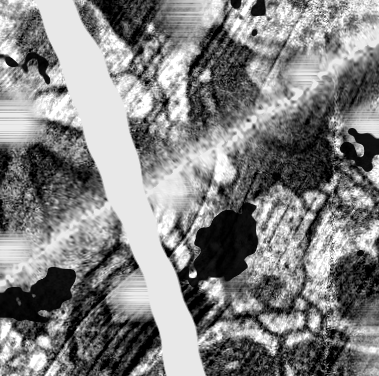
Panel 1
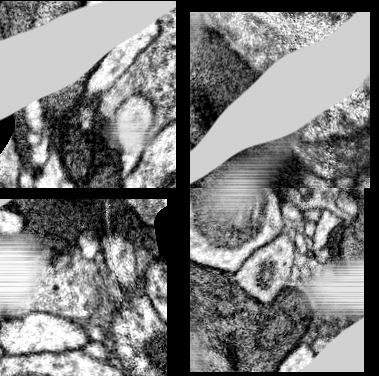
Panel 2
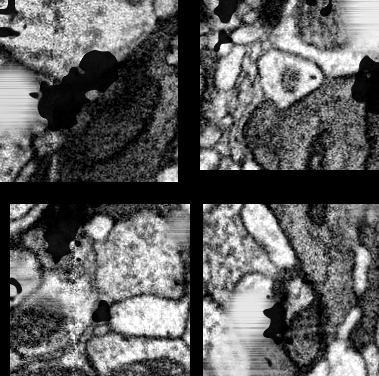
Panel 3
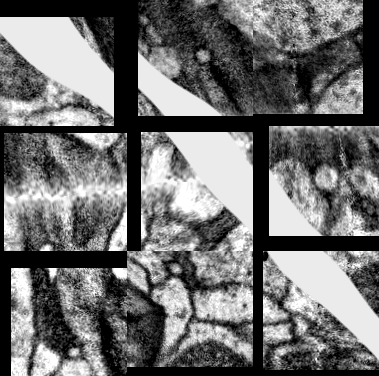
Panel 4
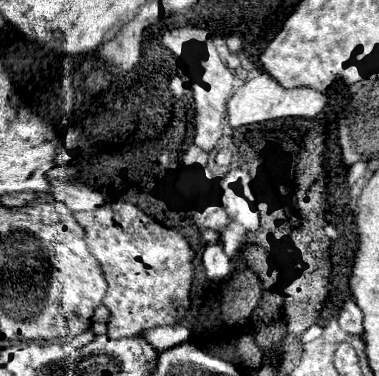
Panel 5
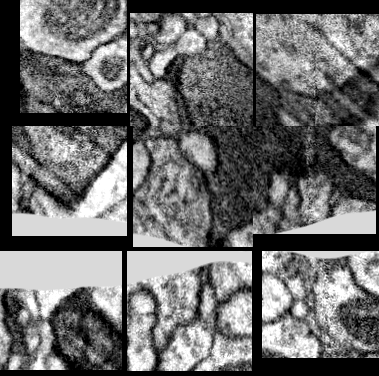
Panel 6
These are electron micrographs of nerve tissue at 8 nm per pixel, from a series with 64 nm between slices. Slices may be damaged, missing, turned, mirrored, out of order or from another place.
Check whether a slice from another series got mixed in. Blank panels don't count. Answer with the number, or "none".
none

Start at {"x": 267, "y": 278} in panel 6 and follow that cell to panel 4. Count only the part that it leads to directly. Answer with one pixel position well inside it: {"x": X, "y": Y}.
{"x": 229, "y": 304}

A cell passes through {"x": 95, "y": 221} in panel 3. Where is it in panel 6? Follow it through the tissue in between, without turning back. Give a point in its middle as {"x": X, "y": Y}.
{"x": 280, "y": 183}

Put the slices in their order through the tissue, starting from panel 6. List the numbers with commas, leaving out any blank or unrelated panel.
6, 2, 3, 4, 1, 5

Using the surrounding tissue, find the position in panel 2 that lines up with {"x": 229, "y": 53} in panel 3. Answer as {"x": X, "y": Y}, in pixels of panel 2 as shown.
{"x": 320, "y": 233}

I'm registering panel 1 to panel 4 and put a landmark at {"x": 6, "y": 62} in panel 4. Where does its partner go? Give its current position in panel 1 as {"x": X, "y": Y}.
{"x": 33, "y": 33}

